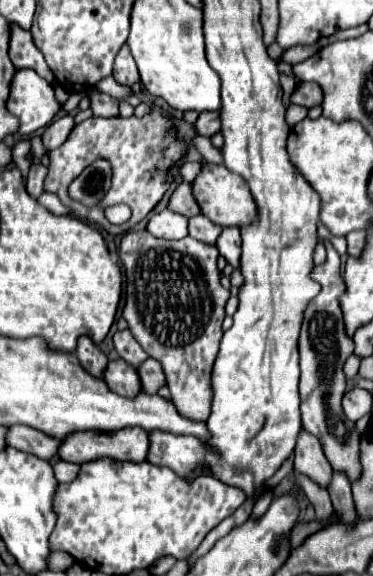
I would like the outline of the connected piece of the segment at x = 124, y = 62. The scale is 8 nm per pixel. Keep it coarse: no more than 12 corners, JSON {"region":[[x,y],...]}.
{"region":[[123,45],[115,57],[113,77],[131,87],[139,81],[137,65]]}

